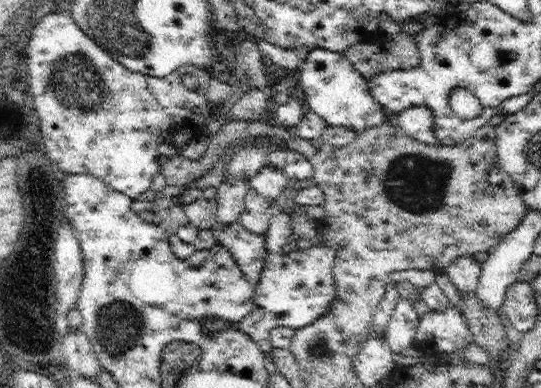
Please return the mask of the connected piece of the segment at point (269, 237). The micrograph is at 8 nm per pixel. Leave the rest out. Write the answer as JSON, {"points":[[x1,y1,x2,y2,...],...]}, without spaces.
{"points":[[275,211,264,235,267,259,261,278,254,286,255,308,237,323,241,331,247,333,261,350,267,350,271,329,289,327,297,331,314,323,317,317,327,314,336,301,332,266,338,249,317,245,285,254,283,245,289,243,291,233,288,212]]}

